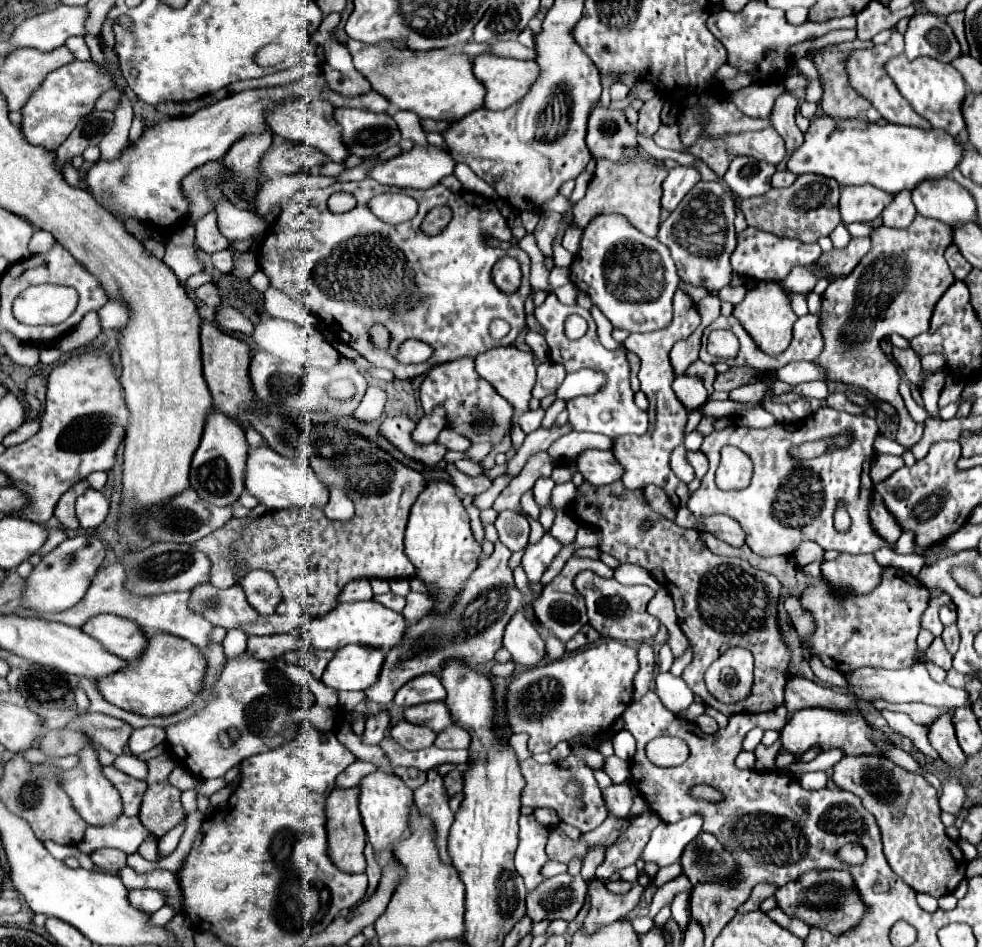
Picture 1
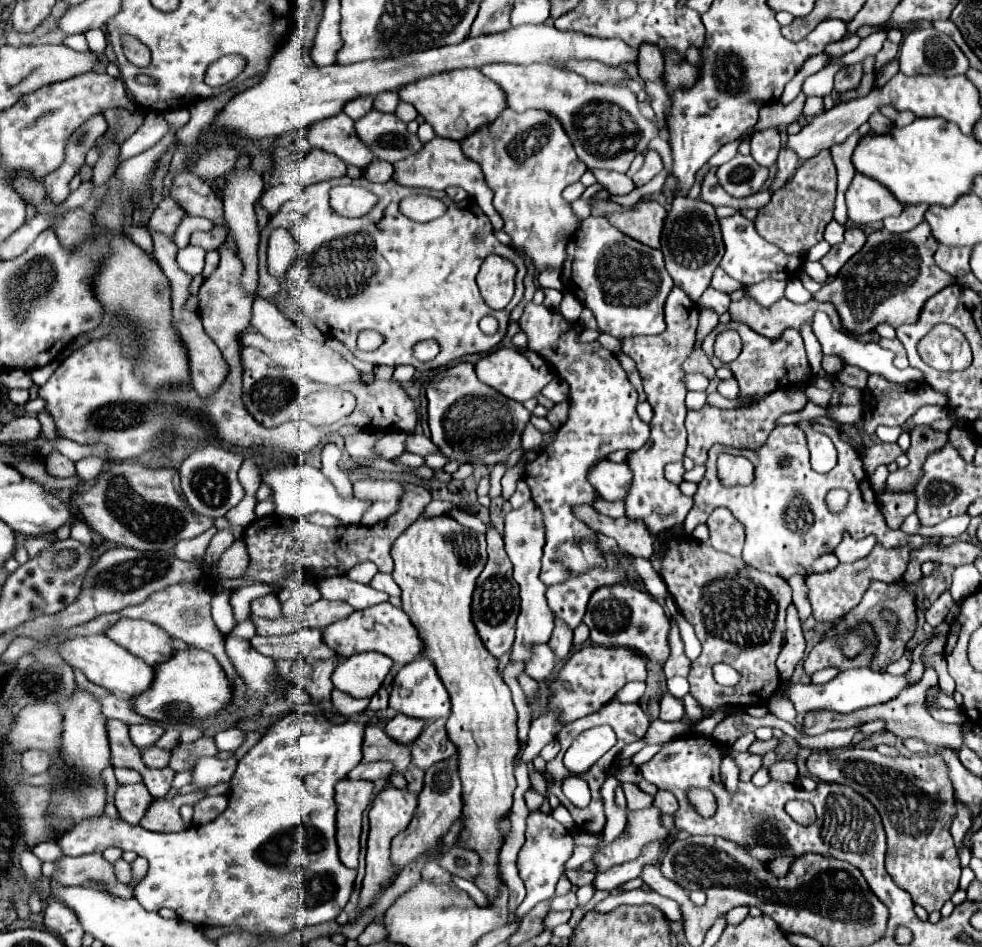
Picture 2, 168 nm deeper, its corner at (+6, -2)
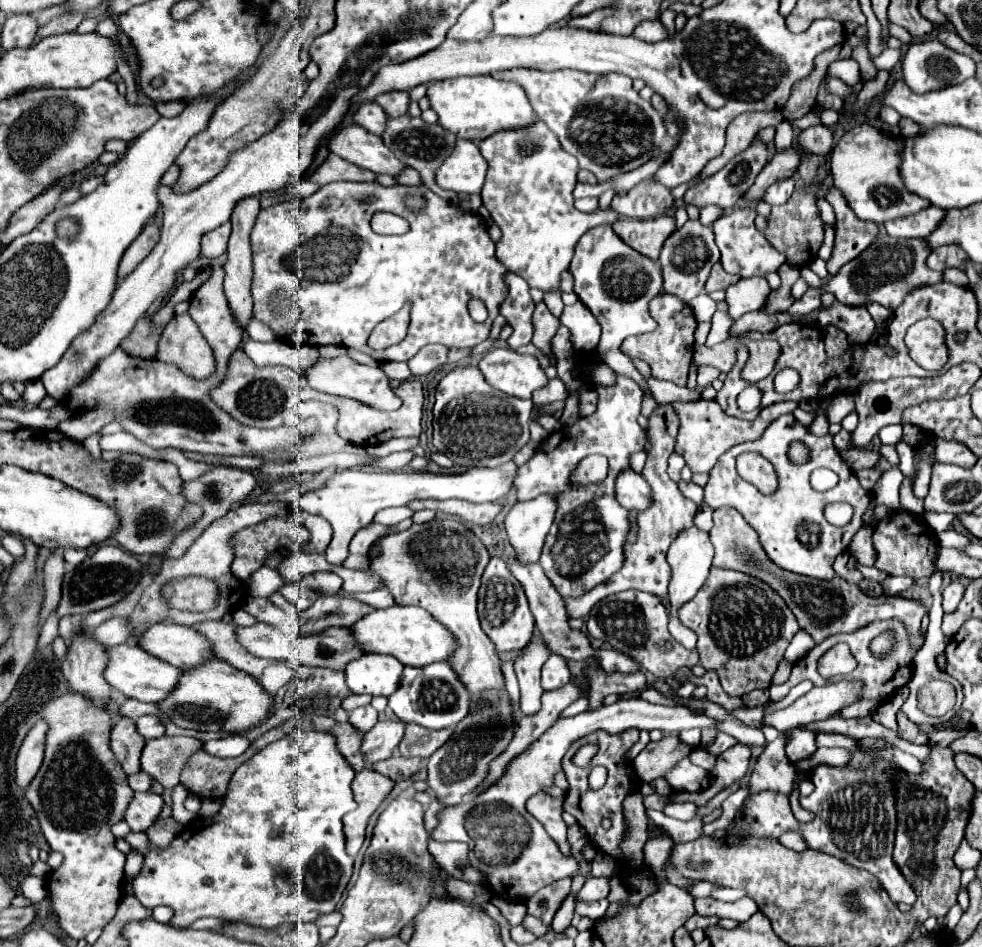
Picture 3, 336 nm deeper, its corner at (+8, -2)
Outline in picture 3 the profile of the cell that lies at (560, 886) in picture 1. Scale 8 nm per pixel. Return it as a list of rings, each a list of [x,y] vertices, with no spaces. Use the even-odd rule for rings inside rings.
[[[600,899],[596,903],[576,903],[574,911],[580,913],[580,915],[590,917],[592,921],[596,921],[596,919],[600,919],[608,911],[608,907],[610,907],[610,901],[608,899]]]

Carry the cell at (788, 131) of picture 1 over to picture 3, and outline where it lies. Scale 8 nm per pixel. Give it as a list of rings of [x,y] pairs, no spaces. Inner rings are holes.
[[[780,179],[780,183],[772,183],[772,187],[768,187],[768,191],[764,193],[764,201],[770,205],[782,205],[788,201],[788,197],[794,191],[794,179]]]

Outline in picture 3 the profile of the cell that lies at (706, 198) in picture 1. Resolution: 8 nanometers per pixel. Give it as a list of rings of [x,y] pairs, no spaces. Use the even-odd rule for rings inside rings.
[[[686,221],[680,229],[676,229],[662,247],[660,253],[660,265],[662,265],[662,275],[664,275],[664,291],[674,293],[684,303],[690,303],[702,289],[708,279],[708,273],[714,263],[718,263],[720,251],[714,243],[714,233],[710,227],[702,225],[700,221]]]

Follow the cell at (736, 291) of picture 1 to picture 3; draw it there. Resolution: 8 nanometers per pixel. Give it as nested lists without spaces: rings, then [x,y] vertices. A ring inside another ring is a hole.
[[[702,291],[696,299],[692,299],[692,303],[688,303],[694,311],[694,317],[698,321],[710,321],[714,311],[716,311],[716,301],[710,299],[710,295],[706,291]]]

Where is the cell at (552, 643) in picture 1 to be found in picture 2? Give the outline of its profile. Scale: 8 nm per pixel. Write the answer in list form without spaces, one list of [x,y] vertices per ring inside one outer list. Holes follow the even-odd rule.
[[[556,619],[556,627],[554,627],[554,633],[552,633],[548,645],[560,659],[570,655],[570,651],[572,651],[572,629],[566,627],[566,623],[562,619]]]

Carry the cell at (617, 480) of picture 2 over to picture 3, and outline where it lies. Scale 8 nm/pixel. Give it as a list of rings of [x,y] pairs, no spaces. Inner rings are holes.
[[[632,469],[622,471],[616,477],[616,487],[614,487],[614,495],[618,499],[618,503],[628,509],[628,511],[642,511],[648,507],[650,503],[650,491],[648,491],[648,483],[644,481],[644,477]]]

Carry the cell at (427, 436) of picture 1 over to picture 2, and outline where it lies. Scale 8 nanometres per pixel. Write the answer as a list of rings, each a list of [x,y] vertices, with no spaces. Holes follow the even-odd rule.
[[[390,431],[390,433],[386,433],[380,439],[380,443],[374,445],[376,457],[378,455],[380,455],[380,459],[394,459],[394,457],[398,457],[400,453],[404,453],[404,449],[402,449],[404,441],[406,441],[406,433],[402,433],[402,431]]]

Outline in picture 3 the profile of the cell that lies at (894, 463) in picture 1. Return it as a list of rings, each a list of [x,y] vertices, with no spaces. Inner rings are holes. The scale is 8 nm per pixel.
[[[874,467],[874,469],[864,469],[864,471],[858,471],[856,473],[856,477],[858,477],[858,481],[860,481],[860,485],[866,489],[866,491],[872,491],[872,487],[874,487],[874,483],[882,477],[882,469],[880,467]]]

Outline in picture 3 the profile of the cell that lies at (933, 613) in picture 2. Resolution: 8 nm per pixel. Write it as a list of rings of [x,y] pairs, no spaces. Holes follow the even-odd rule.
[[[952,581],[944,591],[942,591],[942,607],[944,607],[944,613],[952,613],[956,607],[958,607],[958,603],[960,603],[960,599],[962,599],[962,595],[964,595],[964,589],[966,589],[966,585],[962,585],[960,581]]]

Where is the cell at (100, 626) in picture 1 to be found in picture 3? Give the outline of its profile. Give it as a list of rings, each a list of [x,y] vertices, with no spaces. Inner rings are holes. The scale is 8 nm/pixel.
[[[170,621],[148,627],[138,639],[138,647],[182,671],[212,657],[210,645],[200,633]]]

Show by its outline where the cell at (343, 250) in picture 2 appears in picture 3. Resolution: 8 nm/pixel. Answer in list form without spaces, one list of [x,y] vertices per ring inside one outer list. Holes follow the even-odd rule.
[[[328,183],[302,201],[276,203],[268,209],[262,209],[256,219],[252,231],[252,253],[252,297],[256,319],[264,321],[274,329],[274,321],[270,321],[270,299],[274,299],[274,295],[286,295],[290,299],[288,307],[294,313],[292,317],[296,317],[294,325],[308,335],[310,345],[354,347],[374,357],[376,361],[408,361],[428,343],[440,343],[448,349],[472,349],[488,339],[492,321],[500,313],[500,303],[504,301],[504,295],[508,295],[508,287],[504,281],[508,269],[496,259],[494,241],[486,231],[486,221],[478,213],[462,211],[458,205],[452,207],[452,203],[444,203],[444,199],[440,199],[426,185],[384,187],[378,183]],[[414,193],[426,199],[426,211],[420,215],[406,211],[406,207],[402,205],[402,197]],[[364,195],[374,195],[376,203],[358,203],[358,199]],[[376,211],[388,211],[404,217],[410,223],[410,233],[396,237],[376,235],[370,227],[370,219]],[[470,299],[482,299],[486,303],[486,323],[472,321],[472,317],[468,315]],[[406,303],[410,303],[410,325],[406,339],[382,351],[370,349],[364,341],[368,341],[372,329],[380,321],[398,313],[400,307],[404,307]]]

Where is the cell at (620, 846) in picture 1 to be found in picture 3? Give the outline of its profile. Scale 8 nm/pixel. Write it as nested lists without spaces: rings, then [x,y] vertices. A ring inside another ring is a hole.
[[[558,879],[556,883],[542,887],[536,895],[532,895],[532,899],[526,901],[528,915],[534,915],[544,925],[550,925],[556,909],[560,907],[560,901],[570,893],[570,883],[572,879]]]

